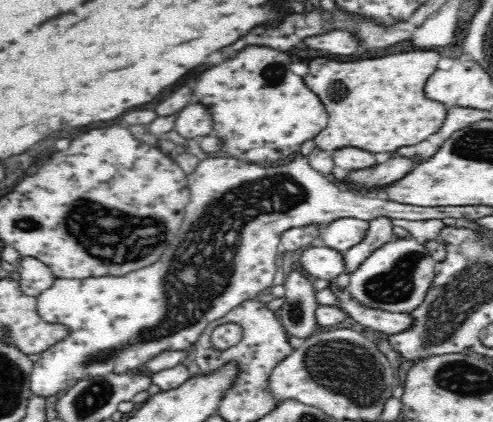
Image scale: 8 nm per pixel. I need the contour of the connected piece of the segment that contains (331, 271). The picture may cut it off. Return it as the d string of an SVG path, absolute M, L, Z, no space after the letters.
M312 246L301 253L302 270L318 279L334 280L345 271L343 252L328 246Z

